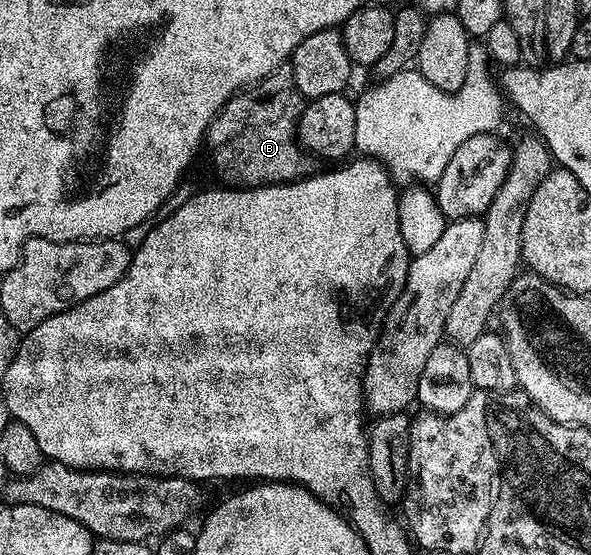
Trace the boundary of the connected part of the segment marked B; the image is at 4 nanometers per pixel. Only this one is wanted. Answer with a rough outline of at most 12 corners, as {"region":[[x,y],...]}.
{"region":[[289,63],[232,97],[207,134],[233,187],[306,176]]}

